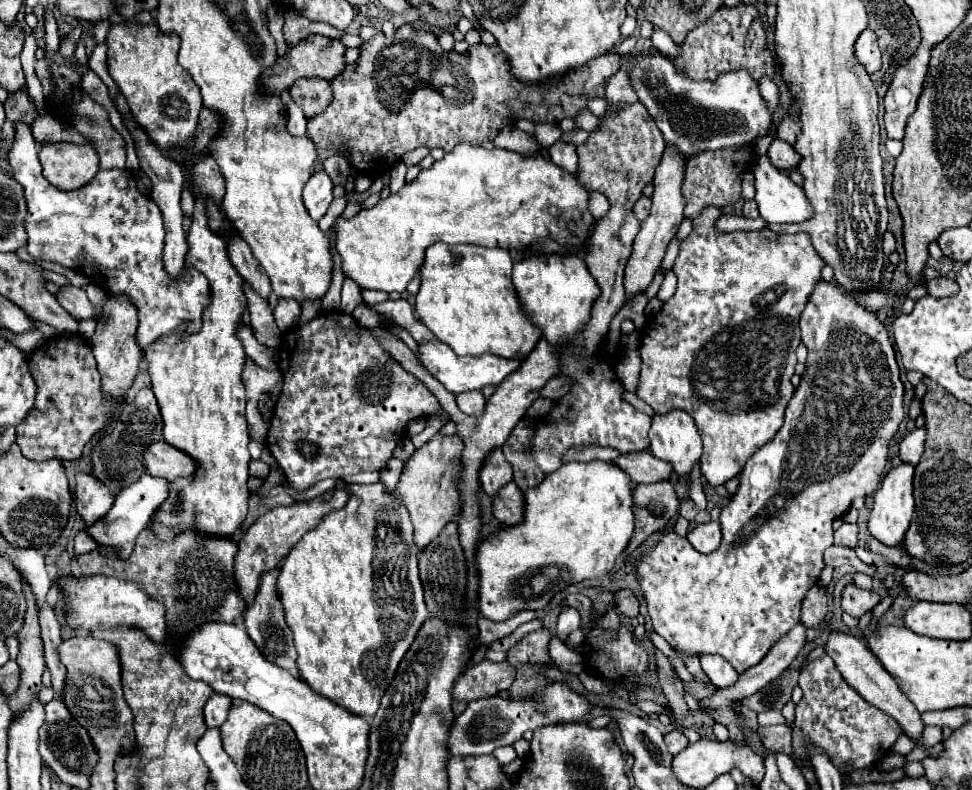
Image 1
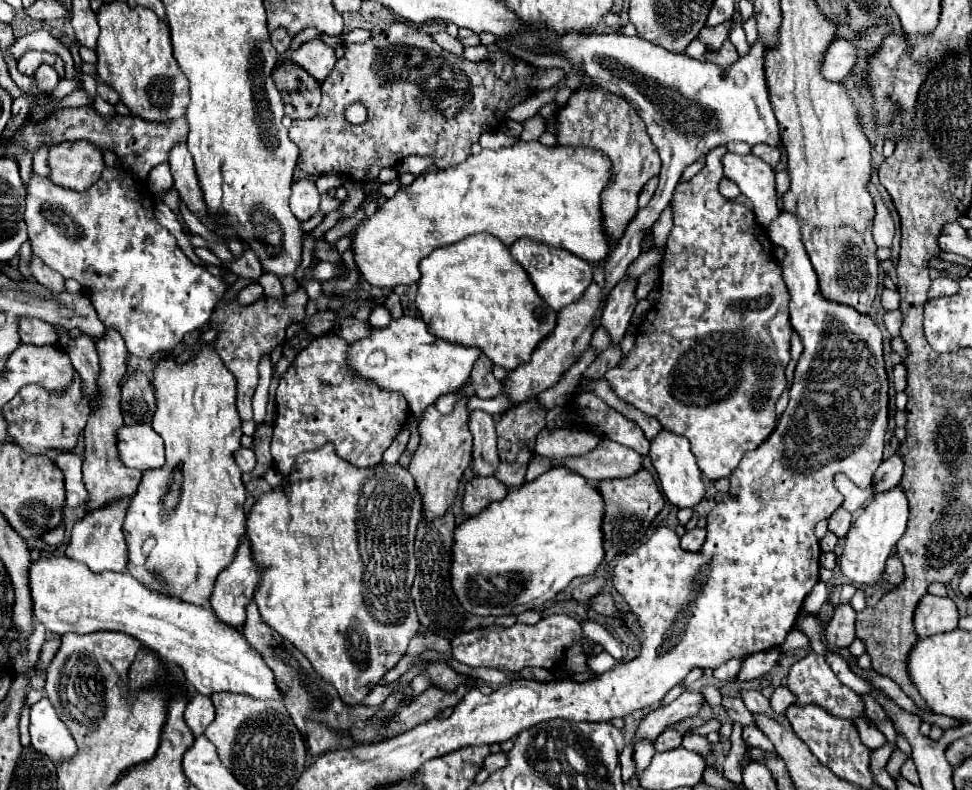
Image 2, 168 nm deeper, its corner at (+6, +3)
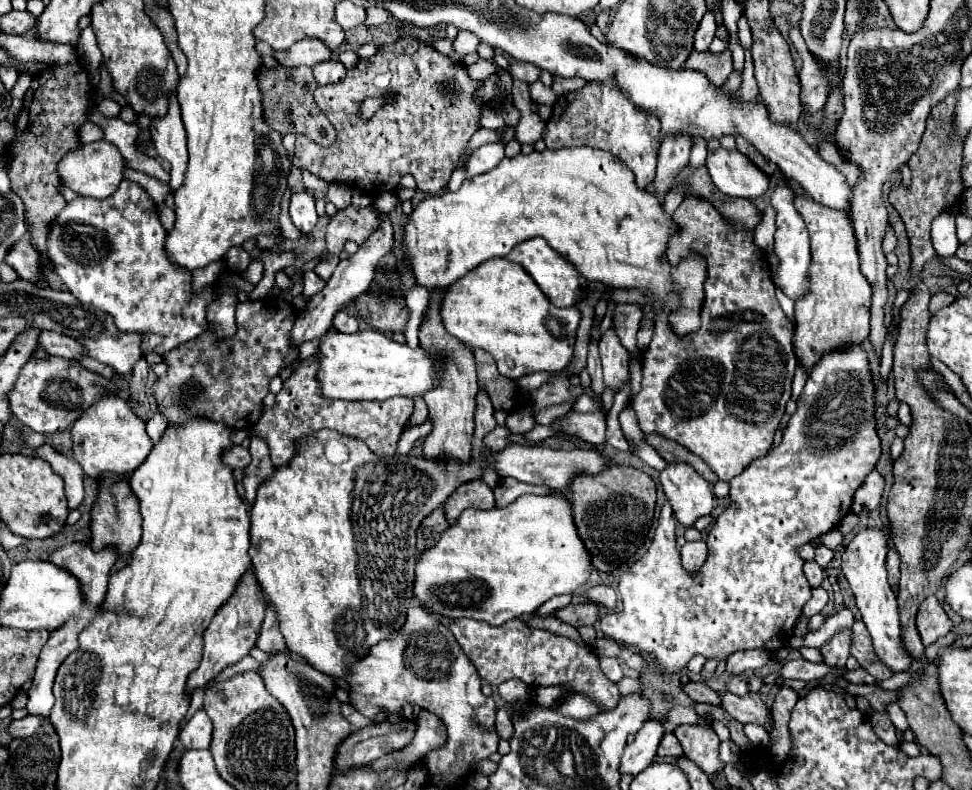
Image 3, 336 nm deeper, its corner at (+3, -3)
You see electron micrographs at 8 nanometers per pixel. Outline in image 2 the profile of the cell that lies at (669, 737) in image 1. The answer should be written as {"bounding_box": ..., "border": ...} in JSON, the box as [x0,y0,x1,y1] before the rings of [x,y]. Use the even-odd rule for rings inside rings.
{"bounding_box":[655,727,683,751],"border":[[[669,727],[669,729],[665,729],[657,737],[655,751],[671,751],[671,749],[677,749],[677,747],[681,747],[681,739],[683,739],[683,735],[679,731],[675,731],[675,729]]]}

